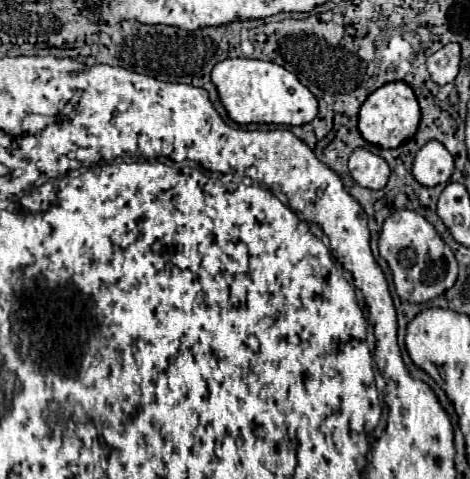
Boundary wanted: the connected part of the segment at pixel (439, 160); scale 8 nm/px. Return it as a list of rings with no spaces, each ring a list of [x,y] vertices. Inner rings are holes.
[[[431,140],[415,154],[411,170],[413,170],[413,178],[421,186],[433,188],[441,182],[447,182],[449,176],[453,174],[453,156],[447,152],[443,144]]]

